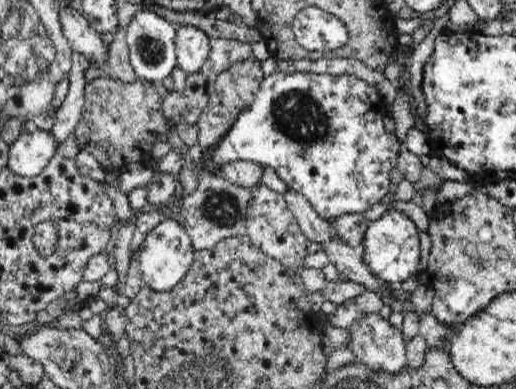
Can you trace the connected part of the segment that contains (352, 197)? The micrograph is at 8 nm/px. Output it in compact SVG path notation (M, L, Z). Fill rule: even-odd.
M275 70L269 76L265 77L257 90L254 102L241 111L237 116L235 124L227 130L225 136L221 136L213 146L209 146L207 150L202 150L201 157L198 163L203 172L207 175L215 175L216 177L223 176L222 168L233 161L253 161L254 163L271 166L279 175L281 180L287 183L288 188L292 188L300 192L309 202L313 208L324 218L328 220L336 219L342 214L349 213L363 213L367 208L371 208L373 204L381 202L381 200L388 198L389 193L389 172L396 167L398 156L400 155L400 144L395 137L395 133L387 133L383 125L383 114L386 110L383 103L383 98L365 81L353 77L353 75L339 75L333 76L329 74L313 74L313 73L284 73Z

